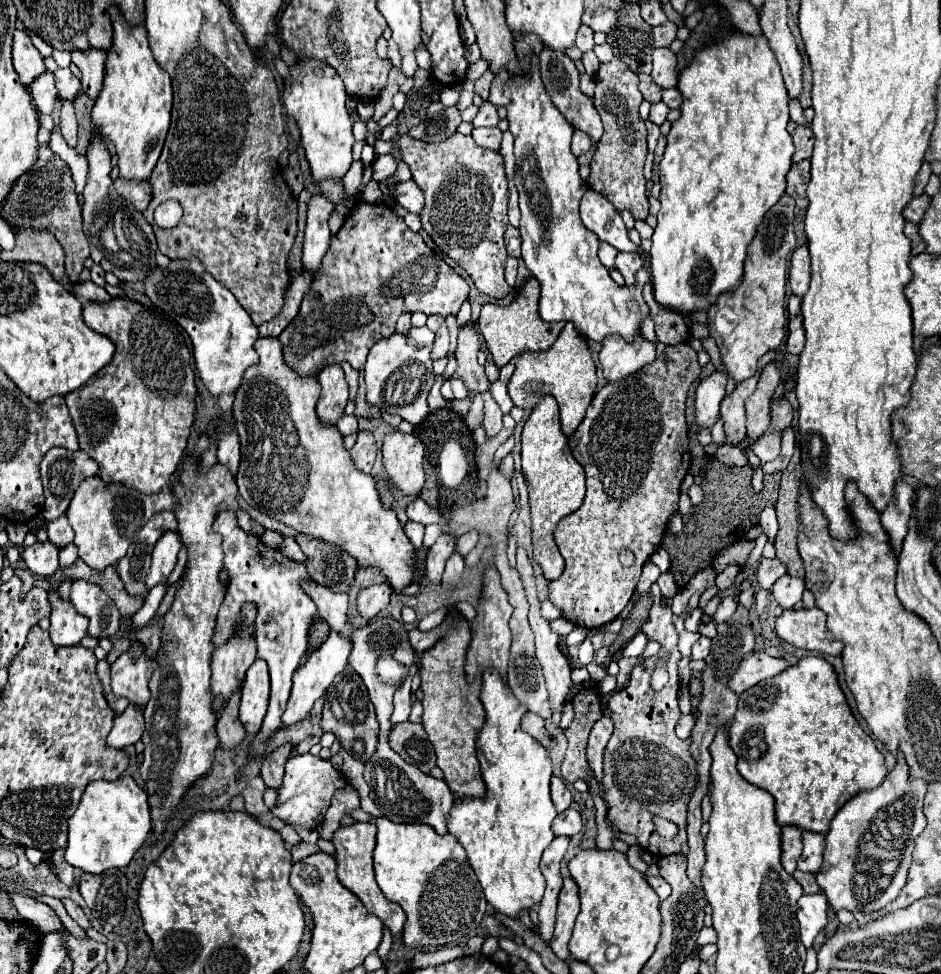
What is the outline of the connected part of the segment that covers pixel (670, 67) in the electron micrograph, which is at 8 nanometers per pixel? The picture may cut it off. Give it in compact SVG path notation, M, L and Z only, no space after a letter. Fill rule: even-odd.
M655 48L653 50L653 80L661 88L673 88L679 82L677 76L677 54L671 48Z

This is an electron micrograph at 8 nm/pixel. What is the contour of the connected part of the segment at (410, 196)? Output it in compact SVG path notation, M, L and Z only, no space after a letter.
M413 180L397 184L397 192L395 194L397 194L397 202L405 210L409 210L413 214L421 214L423 204L425 204L425 196L421 194L421 188L417 188L417 184Z

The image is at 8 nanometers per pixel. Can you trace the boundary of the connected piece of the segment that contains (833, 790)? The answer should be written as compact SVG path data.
M805 656L779 676L745 690L739 696L739 708L729 728L729 744L739 758L739 774L775 798L775 814L781 826L791 824L821 834L827 834L833 816L843 804L863 790L877 788L887 774L883 754L859 726L839 688L833 666L823 656Z

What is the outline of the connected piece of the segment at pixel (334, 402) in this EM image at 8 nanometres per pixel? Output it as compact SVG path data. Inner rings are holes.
M339 364L325 366L319 376L321 384L321 396L317 402L317 416L323 426L335 426L337 420L345 414L347 406L347 382L343 368Z

